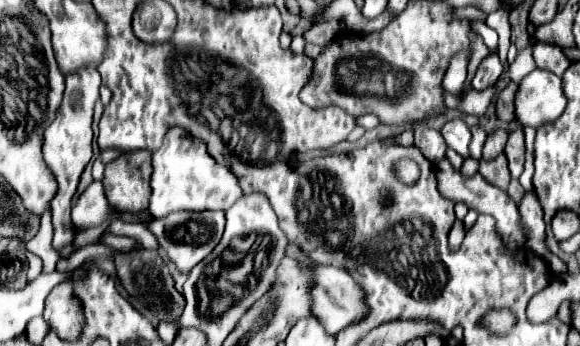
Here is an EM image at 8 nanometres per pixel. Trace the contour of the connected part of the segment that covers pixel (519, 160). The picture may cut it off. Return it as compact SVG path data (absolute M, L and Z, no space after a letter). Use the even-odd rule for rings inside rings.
M515 130L507 144L505 144L505 156L509 160L509 170L511 170L511 186L507 188L507 194L519 204L523 198L523 190L515 190L519 176L523 172L523 154L525 154L525 146L523 146L523 130ZM515 190L515 192L513 192Z

